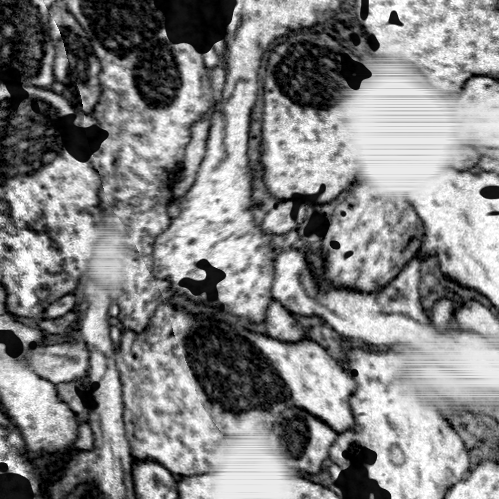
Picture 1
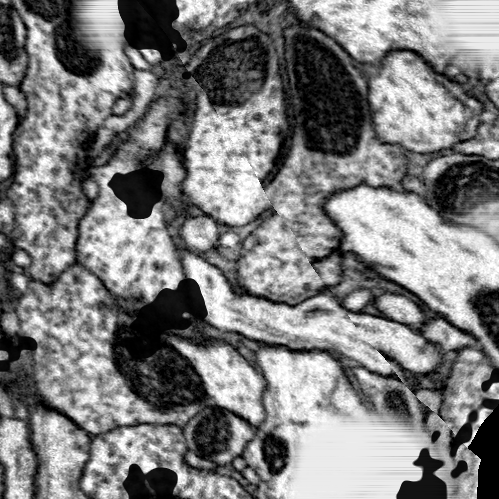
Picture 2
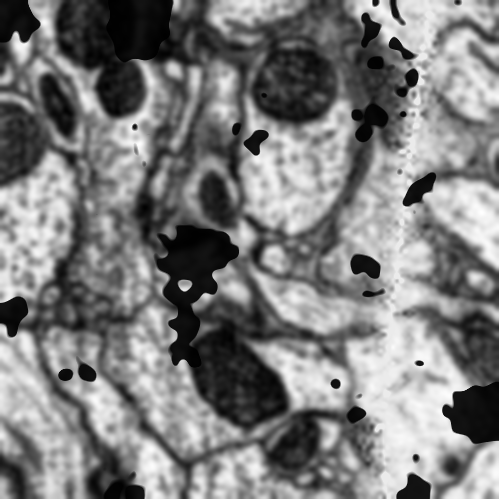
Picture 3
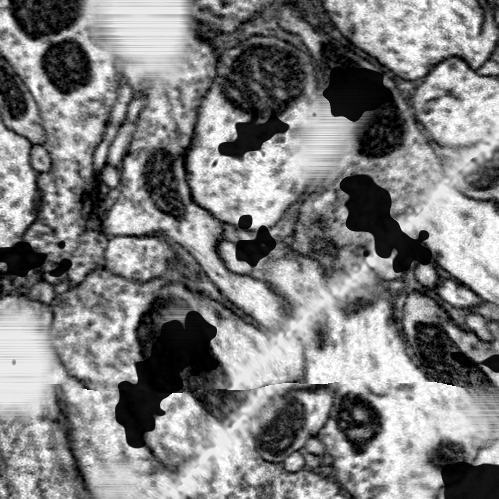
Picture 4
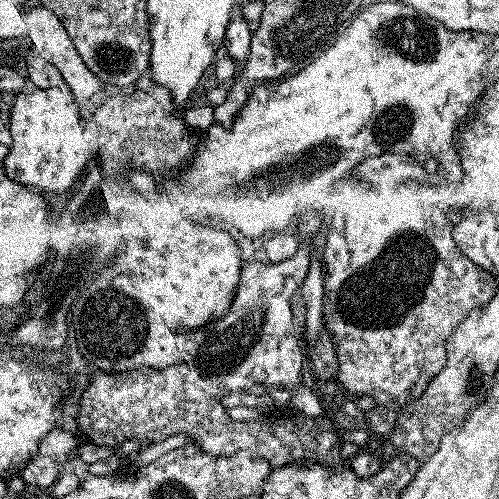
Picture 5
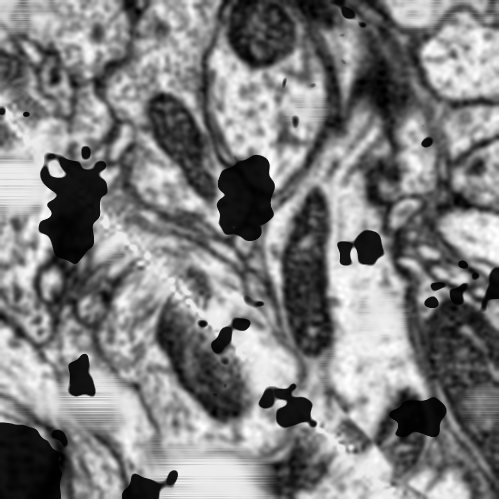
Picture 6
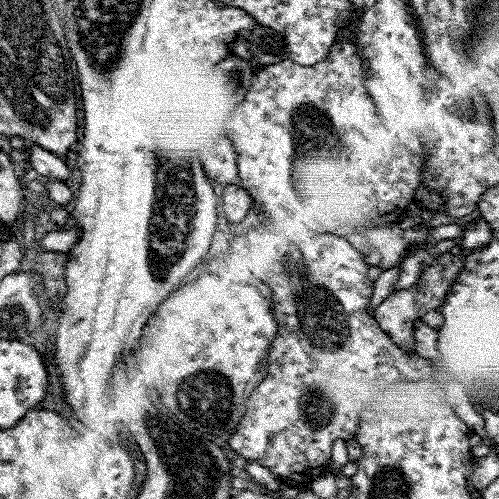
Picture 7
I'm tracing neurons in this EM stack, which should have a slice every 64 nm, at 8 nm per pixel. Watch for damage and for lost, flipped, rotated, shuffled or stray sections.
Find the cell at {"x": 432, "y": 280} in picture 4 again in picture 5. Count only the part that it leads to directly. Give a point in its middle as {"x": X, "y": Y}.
{"x": 226, "y": 68}

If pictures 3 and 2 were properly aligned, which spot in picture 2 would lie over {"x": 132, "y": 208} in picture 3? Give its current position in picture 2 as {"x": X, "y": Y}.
{"x": 67, "y": 161}

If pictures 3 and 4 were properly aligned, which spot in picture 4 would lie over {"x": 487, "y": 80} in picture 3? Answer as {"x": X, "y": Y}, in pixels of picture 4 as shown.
{"x": 462, "y": 110}

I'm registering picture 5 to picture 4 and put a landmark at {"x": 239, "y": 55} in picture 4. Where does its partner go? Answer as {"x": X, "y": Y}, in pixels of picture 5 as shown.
{"x": 102, "y": 358}

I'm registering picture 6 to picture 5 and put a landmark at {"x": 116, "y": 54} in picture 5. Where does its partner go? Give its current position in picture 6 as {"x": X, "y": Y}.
{"x": 480, "y": 170}

